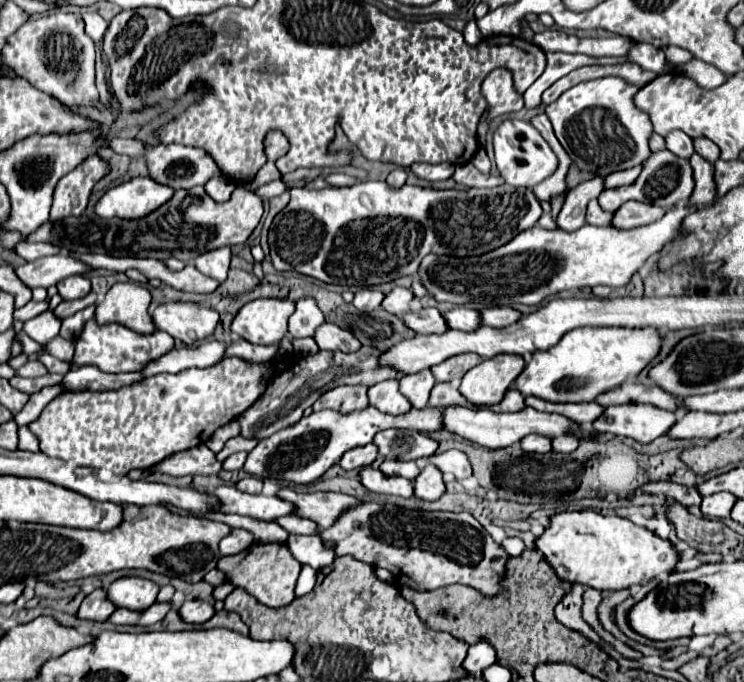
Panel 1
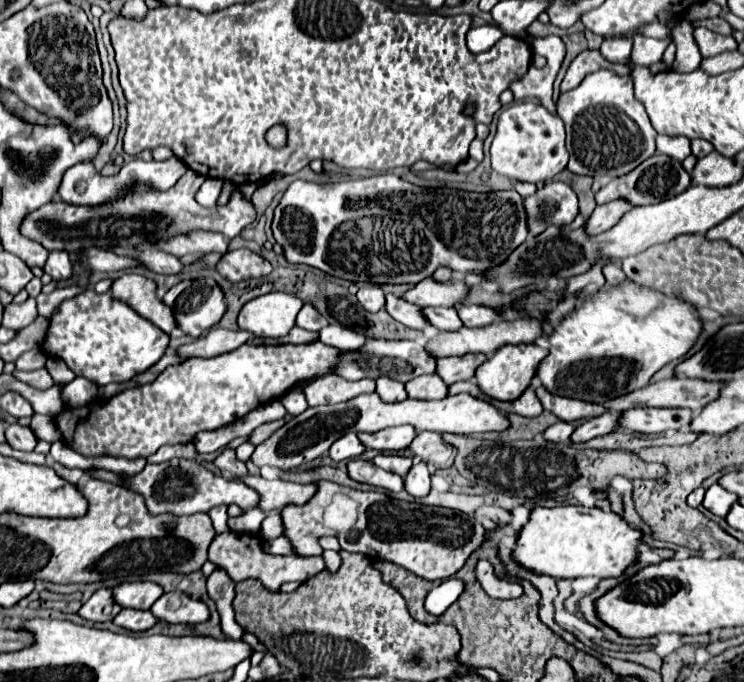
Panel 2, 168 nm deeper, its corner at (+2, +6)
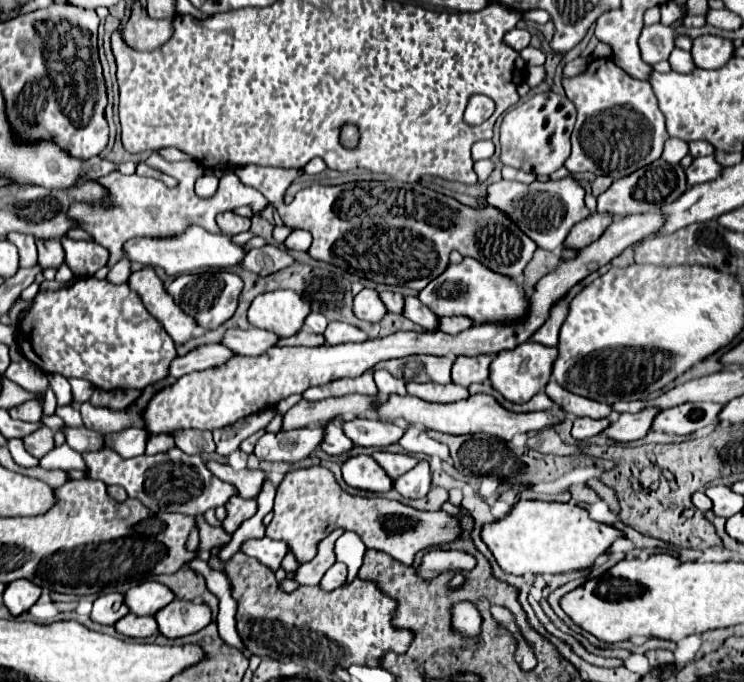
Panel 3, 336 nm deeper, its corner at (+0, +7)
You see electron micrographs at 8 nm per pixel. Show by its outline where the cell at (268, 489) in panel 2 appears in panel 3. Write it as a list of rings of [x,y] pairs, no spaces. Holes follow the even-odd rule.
[[[207,461],[205,463],[207,469],[217,475],[219,479],[231,483],[241,497],[245,499],[251,499],[251,497],[257,497],[259,491],[261,491],[261,485],[267,477],[265,471],[259,471],[259,469],[241,469],[241,471],[235,471],[233,467],[225,465],[225,463],[217,463],[217,461]]]

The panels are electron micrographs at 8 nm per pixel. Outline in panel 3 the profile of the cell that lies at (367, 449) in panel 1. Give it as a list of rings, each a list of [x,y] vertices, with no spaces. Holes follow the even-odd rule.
[[[329,423],[323,429],[323,441],[321,441],[321,449],[327,455],[341,455],[345,451],[349,451],[353,447],[353,443],[349,443],[349,439],[345,439],[345,433],[341,431],[341,427]]]

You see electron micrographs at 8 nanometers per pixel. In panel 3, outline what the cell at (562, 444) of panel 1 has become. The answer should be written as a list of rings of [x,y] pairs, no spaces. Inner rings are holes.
[[[645,407],[639,413],[623,413],[619,415],[617,423],[613,427],[605,429],[605,435],[615,441],[635,441],[643,439],[647,431],[651,429],[653,419],[661,413],[659,407]]]

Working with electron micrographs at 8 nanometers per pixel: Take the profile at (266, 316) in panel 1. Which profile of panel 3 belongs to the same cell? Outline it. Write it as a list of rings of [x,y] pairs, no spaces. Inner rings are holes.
[[[279,289],[259,295],[251,303],[249,323],[281,337],[291,337],[303,327],[303,321],[309,313],[309,305],[295,291]]]

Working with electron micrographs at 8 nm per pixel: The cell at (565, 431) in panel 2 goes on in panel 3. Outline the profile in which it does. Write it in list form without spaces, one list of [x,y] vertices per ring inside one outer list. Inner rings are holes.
[[[613,411],[609,417],[605,417],[605,419],[591,419],[591,417],[577,417],[575,419],[575,423],[573,423],[573,431],[571,431],[571,435],[575,437],[575,439],[591,439],[591,437],[595,437],[595,435],[601,435],[615,419],[617,419],[619,415]]]

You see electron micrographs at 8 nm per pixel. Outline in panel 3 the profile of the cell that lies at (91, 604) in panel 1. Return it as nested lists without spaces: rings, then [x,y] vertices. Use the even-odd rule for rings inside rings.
[[[107,593],[107,595],[99,595],[95,599],[91,619],[101,625],[115,625],[127,613],[129,613],[129,607],[125,605],[123,595],[121,593]]]

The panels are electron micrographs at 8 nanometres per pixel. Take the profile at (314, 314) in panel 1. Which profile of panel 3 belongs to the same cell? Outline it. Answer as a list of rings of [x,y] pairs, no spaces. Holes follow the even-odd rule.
[[[311,313],[307,319],[305,319],[305,325],[303,325],[307,331],[311,333],[323,333],[325,327],[327,327],[327,319],[321,315],[321,313]]]

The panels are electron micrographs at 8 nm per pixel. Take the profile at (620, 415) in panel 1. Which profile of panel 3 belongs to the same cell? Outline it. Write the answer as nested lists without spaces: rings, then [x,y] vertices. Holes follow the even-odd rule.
[[[683,403],[661,411],[653,421],[653,431],[669,435],[691,435],[701,427],[717,421],[723,405],[721,403]]]

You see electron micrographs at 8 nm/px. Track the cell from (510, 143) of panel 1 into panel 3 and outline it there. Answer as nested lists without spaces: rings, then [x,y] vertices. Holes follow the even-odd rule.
[[[553,91],[533,95],[529,101],[513,107],[501,123],[501,163],[535,175],[557,171],[571,153],[571,131],[575,123],[575,105]]]

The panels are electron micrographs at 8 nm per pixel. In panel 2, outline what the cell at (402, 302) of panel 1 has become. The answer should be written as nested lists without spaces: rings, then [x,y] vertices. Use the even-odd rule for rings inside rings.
[[[431,278],[421,280],[413,288],[409,288],[401,298],[405,302],[417,304],[421,308],[425,306],[457,306],[467,292],[467,284],[463,280],[457,280],[453,284],[439,284]]]

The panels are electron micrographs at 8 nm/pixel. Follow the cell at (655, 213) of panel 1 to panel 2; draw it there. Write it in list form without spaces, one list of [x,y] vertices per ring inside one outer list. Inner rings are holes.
[[[615,200],[603,206],[597,206],[591,214],[591,218],[587,220],[585,228],[587,234],[601,234],[611,230],[615,224],[619,224],[619,220],[625,216],[625,212],[629,212],[633,208],[631,202],[627,200]]]

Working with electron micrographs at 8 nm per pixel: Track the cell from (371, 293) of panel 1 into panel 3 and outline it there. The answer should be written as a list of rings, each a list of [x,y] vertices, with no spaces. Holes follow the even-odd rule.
[[[364,288],[353,299],[353,313],[357,319],[369,321],[369,323],[379,323],[387,311],[385,311],[385,305],[381,303],[377,291]]]

